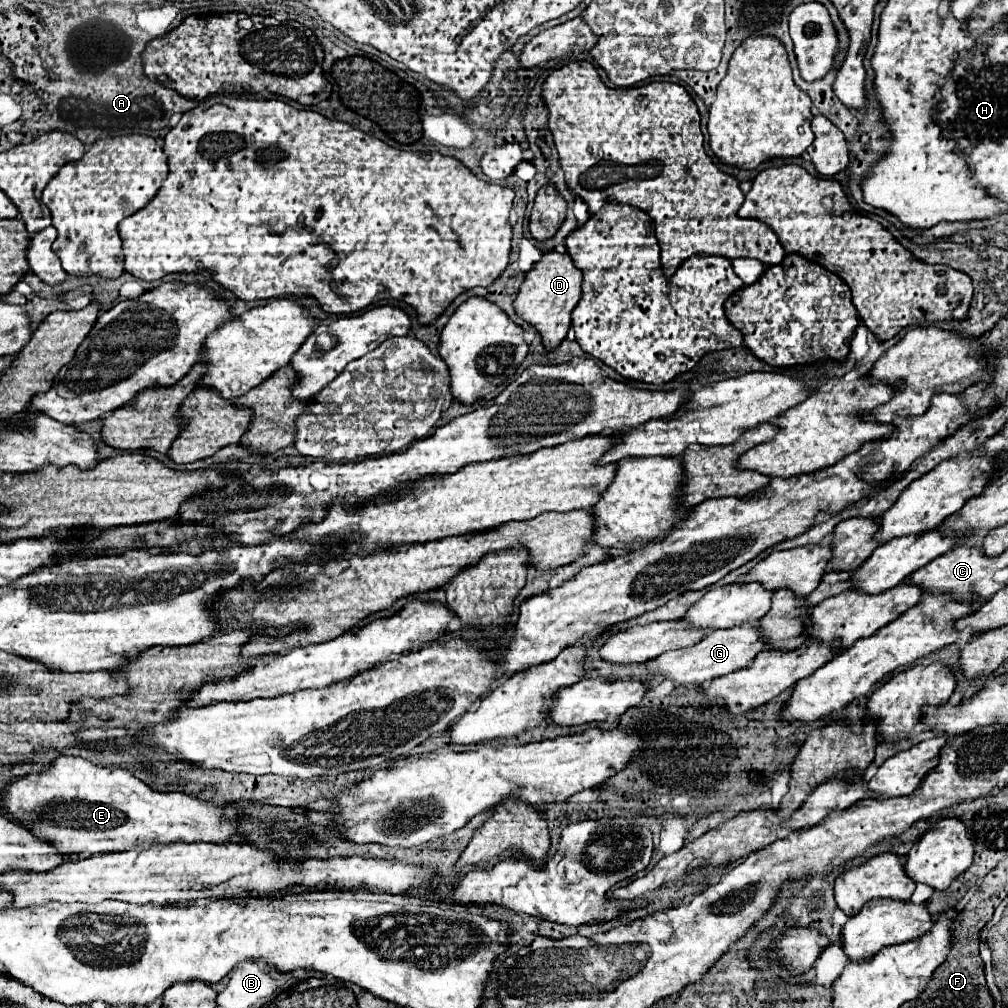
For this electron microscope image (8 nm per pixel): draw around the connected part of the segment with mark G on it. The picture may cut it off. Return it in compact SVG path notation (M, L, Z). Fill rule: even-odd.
M741 624L725 630L709 632L701 642L681 650L669 650L655 660L647 662L647 670L651 676L673 678L679 686L699 686L703 682L711 682L717 676L731 674L735 670L747 668L753 658L763 650L761 634L757 634L757 624Z

